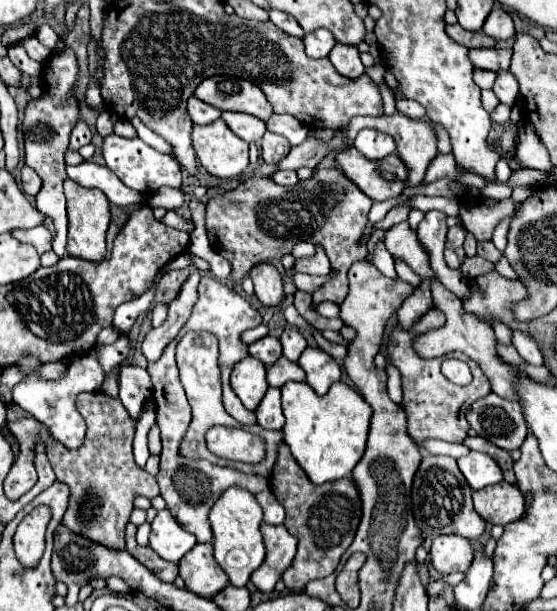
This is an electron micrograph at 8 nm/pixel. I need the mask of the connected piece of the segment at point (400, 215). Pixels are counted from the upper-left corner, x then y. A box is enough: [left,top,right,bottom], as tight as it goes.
[375,206,409,230]

